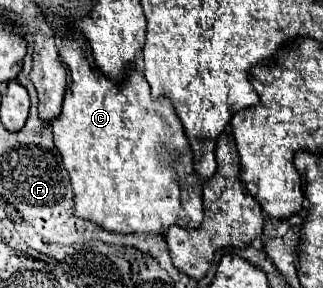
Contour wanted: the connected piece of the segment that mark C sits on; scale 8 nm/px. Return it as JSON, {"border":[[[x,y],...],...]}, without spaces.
{"border":[[[74,34],[62,40],[60,60],[68,72],[68,94],[62,114],[52,122],[54,144],[70,174],[74,188],[74,216],[90,220],[118,234],[164,234],[170,226],[198,228],[204,216],[202,184],[192,168],[192,150],[172,104],[150,98],[150,86],[134,68],[122,84],[108,80],[92,60],[92,50]]]}

